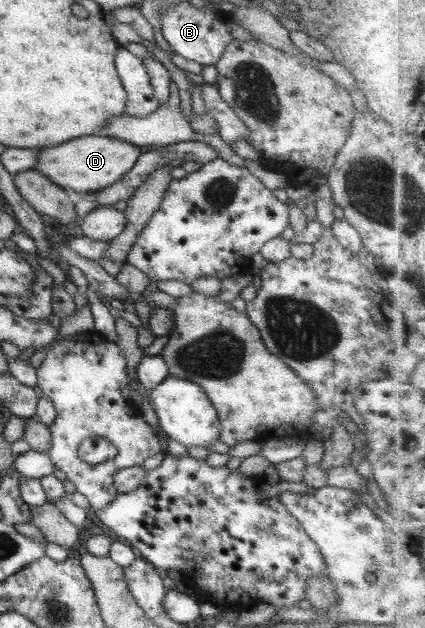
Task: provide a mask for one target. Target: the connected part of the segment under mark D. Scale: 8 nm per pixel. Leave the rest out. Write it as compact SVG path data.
M87 135L66 141L64 145L43 148L36 157L33 169L70 194L92 194L112 185L130 171L141 153L138 148L116 138Z

